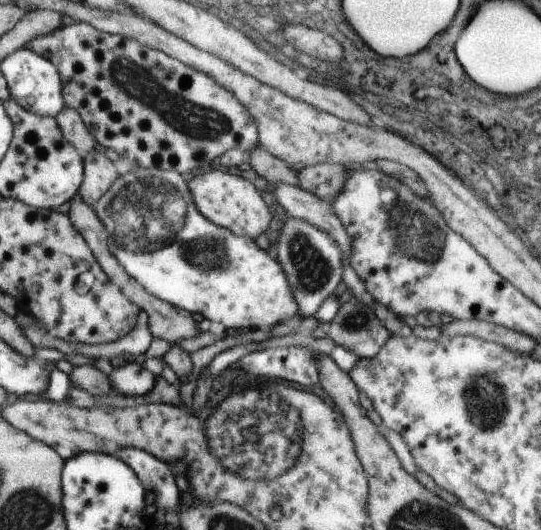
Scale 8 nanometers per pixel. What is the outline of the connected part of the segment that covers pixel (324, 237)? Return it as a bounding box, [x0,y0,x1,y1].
[277,216,344,317]

